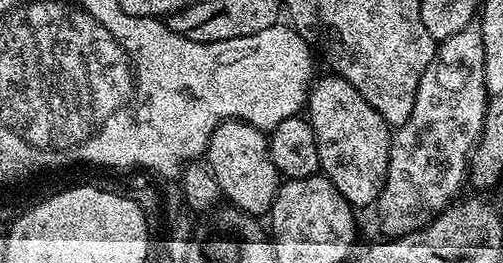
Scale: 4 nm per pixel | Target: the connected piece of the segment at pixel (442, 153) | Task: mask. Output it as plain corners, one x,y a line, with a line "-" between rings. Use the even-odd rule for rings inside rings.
472,23
461,27
461,31
457,31
457,35
449,35
449,39
438,42
435,57
429,63
429,67
425,67
425,75
421,75
421,83
417,87
417,99
413,99
413,115
409,119
405,119
405,123
398,126
391,134
391,146
389,147
389,171
385,175
385,187
381,191
377,202
377,210
379,209
379,225
384,229
388,238
404,237
413,231
423,229
426,225
438,217
452,201
456,200
459,188
462,187
463,181
469,177
469,162
472,153
475,151
475,145
479,142
479,137
483,133
483,120
487,114
487,88
485,87
485,39
483,32
478,23

